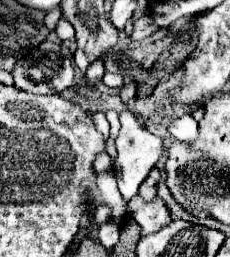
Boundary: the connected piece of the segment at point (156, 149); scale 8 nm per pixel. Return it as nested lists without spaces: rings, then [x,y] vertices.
[[[123,111],[119,119],[121,131],[115,139],[119,153],[115,161],[115,175],[119,183],[119,193],[127,203],[133,195],[137,195],[141,181],[155,167],[157,159],[163,153],[163,143],[157,135],[137,125],[135,117],[129,111]]]

